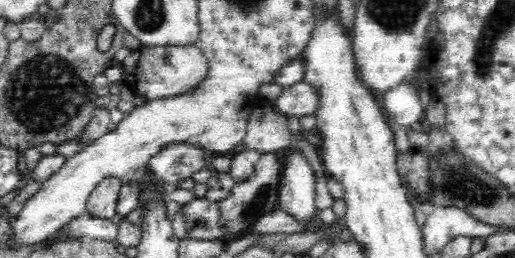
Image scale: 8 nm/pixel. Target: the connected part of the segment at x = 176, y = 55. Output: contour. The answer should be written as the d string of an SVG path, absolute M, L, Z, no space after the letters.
M198 46L190 47L144 47L130 50L130 54L120 62L122 82L136 96L146 102L172 100L180 96L192 96L200 90L208 76L208 61Z

